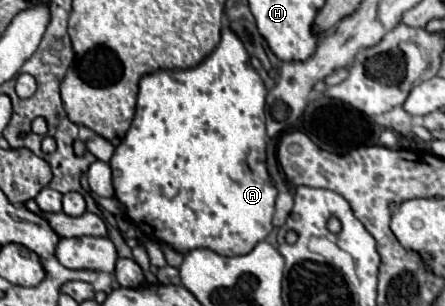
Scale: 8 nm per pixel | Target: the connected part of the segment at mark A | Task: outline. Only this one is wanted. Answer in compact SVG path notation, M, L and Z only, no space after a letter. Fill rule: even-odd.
M225 28L221 32L221 42L219 46L195 68L187 68L187 70L159 70L153 72L149 76L143 76L141 84L139 84L139 98L137 98L137 108L135 108L135 118L131 122L131 128L127 130L125 138L121 140L121 144L115 148L109 166L113 172L113 188L115 188L115 198L125 206L125 214L129 216L131 222L135 222L135 226L149 236L151 240L163 242L169 248L173 248L179 254L185 254L189 250L195 248L209 248L217 254L225 254L225 256L241 256L241 254L249 254L249 250L253 250L253 246L261 240L265 240L265 236L273 230L271 218L275 212L275 198L277 198L277 188L273 186L269 172L267 172L267 164L265 164L265 144L267 144L267 136L265 136L265 84L259 78L259 74L255 72L255 68L247 68L249 66L249 56L241 44L241 40L229 30Z

